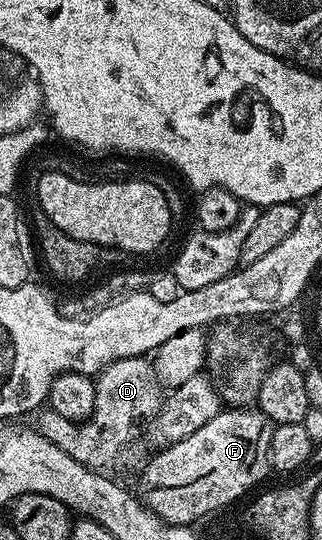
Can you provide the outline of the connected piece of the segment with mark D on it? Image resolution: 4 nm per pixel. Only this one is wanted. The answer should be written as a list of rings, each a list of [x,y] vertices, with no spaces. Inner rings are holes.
[[[127,357],[113,361],[96,374],[95,407],[88,421],[63,419],[55,410],[45,407],[36,414],[35,429],[59,451],[67,451],[71,459],[89,469],[113,471],[141,433],[141,424],[157,414],[163,400],[163,389],[152,364],[145,357]],[[162,392],[162,393],[161,393]]]

